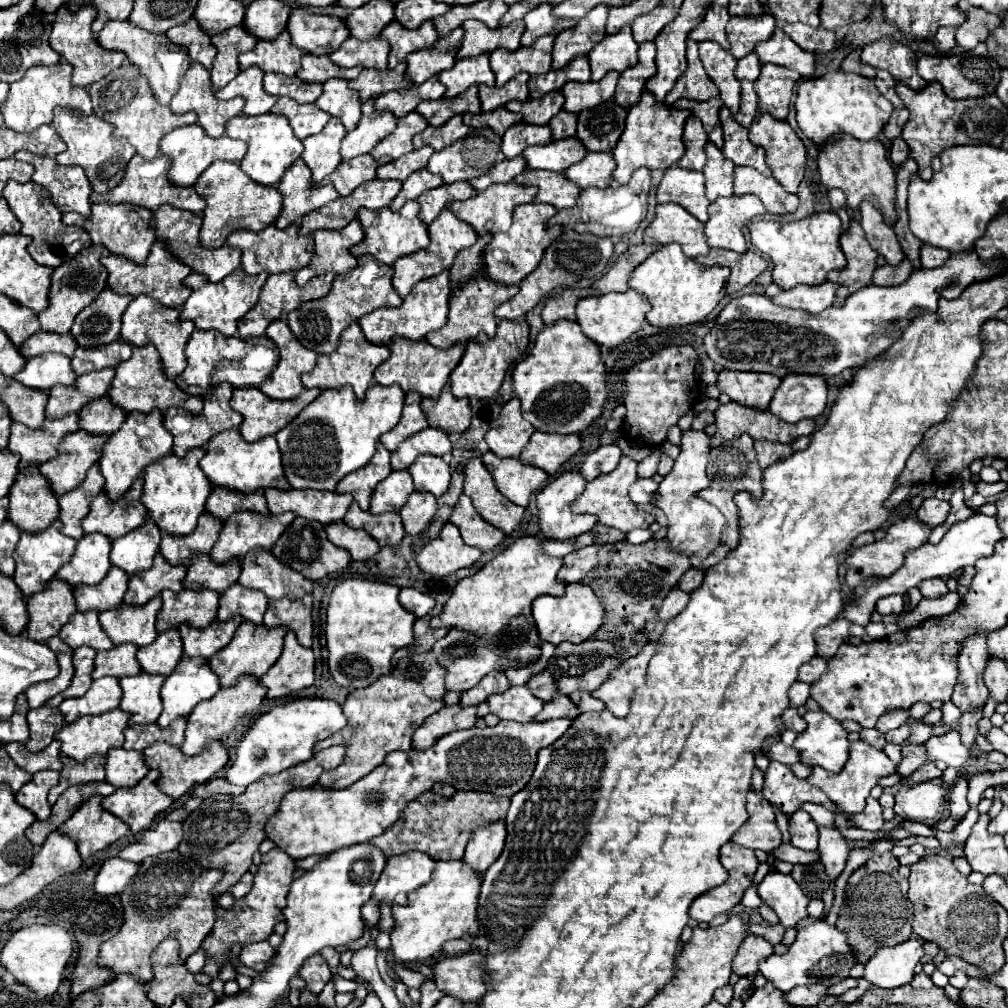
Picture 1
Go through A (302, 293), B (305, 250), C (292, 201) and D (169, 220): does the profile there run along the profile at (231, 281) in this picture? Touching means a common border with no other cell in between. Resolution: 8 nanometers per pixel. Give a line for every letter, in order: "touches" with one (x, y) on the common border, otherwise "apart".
A: touches (253, 306)
B: touches (254, 274)
C: apart
D: touches (215, 281)

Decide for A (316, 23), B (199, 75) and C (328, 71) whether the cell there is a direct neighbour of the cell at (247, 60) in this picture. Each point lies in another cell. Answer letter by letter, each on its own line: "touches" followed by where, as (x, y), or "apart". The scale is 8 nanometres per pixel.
A: touches (294, 43)
B: apart
C: touches (300, 64)

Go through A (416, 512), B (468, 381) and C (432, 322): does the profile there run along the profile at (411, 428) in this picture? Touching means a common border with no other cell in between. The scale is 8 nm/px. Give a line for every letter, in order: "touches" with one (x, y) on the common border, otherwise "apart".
A: apart
B: apart
C: apart

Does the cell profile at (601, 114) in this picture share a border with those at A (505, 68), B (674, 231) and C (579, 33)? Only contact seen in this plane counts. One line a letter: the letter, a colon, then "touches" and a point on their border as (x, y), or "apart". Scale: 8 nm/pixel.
A: apart
B: apart
C: apart

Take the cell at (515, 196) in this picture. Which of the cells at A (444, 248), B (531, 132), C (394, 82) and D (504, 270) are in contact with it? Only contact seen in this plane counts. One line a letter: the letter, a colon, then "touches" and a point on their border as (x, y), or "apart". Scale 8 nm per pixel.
A: touches (463, 220)
B: apart
C: apart
D: touches (511, 216)

